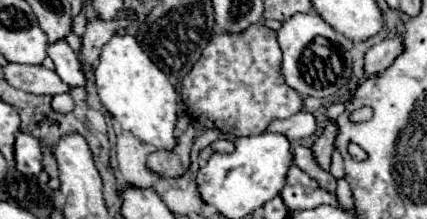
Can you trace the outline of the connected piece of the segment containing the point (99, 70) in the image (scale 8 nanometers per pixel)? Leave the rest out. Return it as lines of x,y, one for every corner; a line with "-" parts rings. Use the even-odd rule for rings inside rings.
114,34
104,46
94,70
96,88
104,108
120,122
120,126
138,140
156,148
174,148
174,122
178,114
178,96
168,76
148,58
134,36

